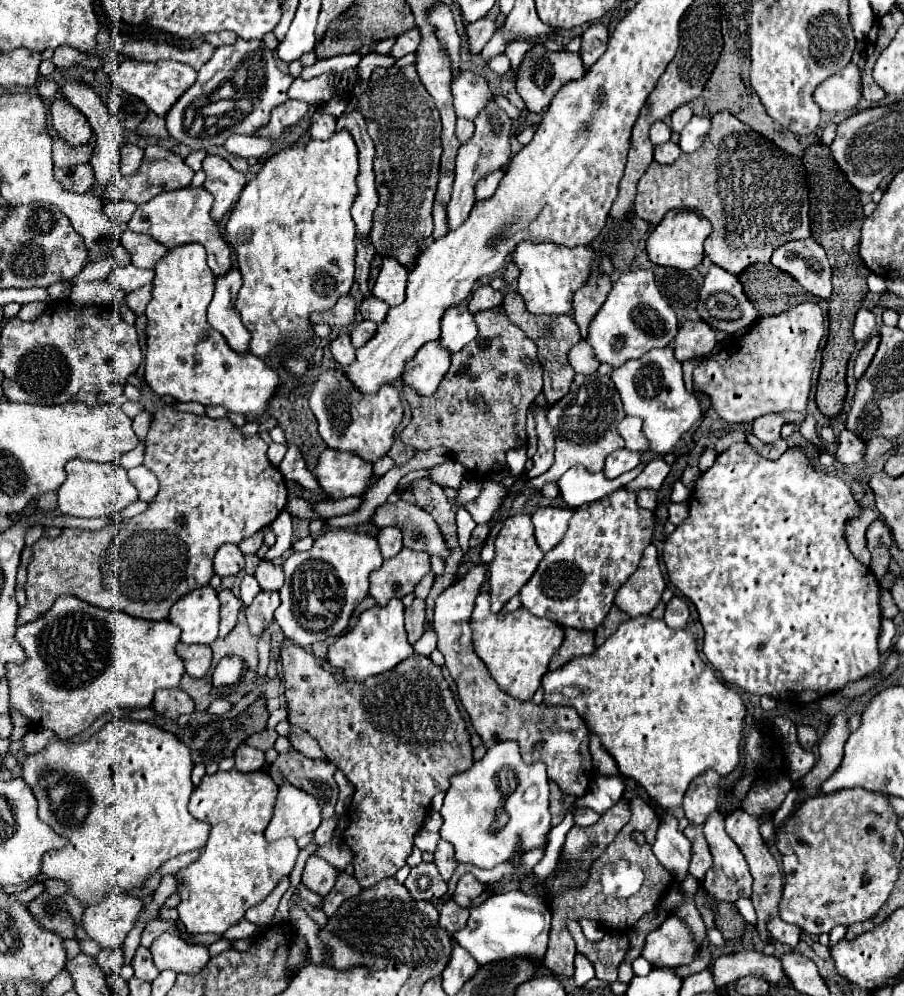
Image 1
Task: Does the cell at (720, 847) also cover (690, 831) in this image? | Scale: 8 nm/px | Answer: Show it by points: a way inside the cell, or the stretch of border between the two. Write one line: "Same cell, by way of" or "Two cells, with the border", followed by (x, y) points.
Two cells, with the border (702, 883), (709, 868), (713, 865), (713, 857), (707, 839), (703, 834), (704, 825)

